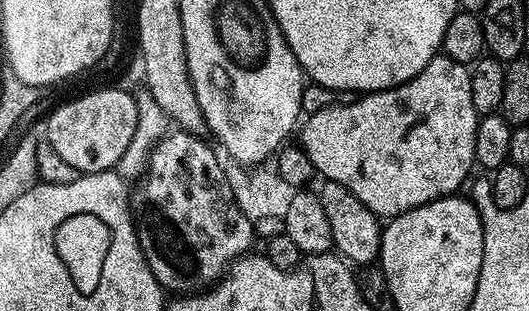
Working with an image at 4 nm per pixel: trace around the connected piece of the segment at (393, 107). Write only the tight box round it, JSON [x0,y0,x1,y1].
[298,56,481,219]

